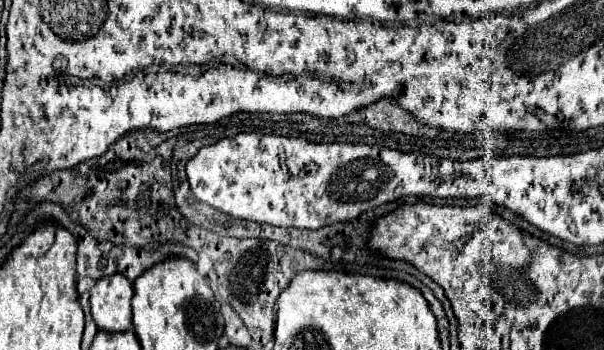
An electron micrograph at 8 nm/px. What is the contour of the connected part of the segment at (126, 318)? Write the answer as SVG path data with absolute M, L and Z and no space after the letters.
M104 276L90 290L92 318L100 330L124 332L132 328L132 300L134 288L126 276Z

